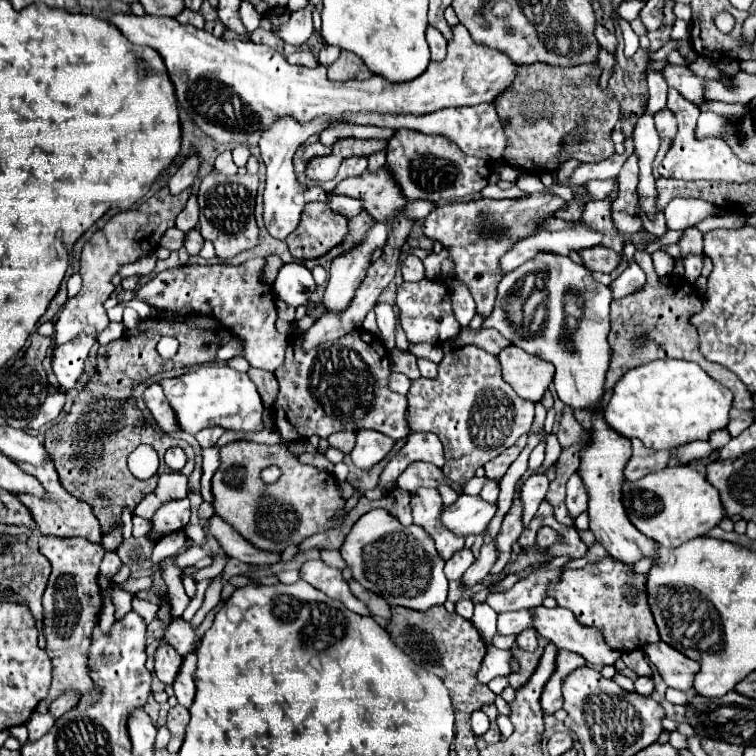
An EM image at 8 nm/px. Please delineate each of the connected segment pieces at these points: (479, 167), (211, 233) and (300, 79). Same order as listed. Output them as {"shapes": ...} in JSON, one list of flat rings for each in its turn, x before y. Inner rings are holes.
{"shapes":[[[399,129,387,143,387,167,397,177,403,195,409,201,453,201,465,195,479,193,489,179,487,161,477,157,463,157,463,151,443,135,425,135,411,129]],[[211,171,199,187,197,199,201,207,199,231,203,239,215,245,219,259,231,259,243,251,249,251,257,245,259,227,255,223,255,197,259,187,259,175,221,175]],[[113,15,109,21,131,43,149,45,163,57,181,107,201,131,217,143,231,145,257,145,261,131,273,119,285,115,299,123,331,117,331,125,337,125,345,113,359,111,425,115,445,107,493,103,495,97,511,87,517,73,515,61,497,49,475,43,461,23,453,27,447,57,441,63,431,61,427,71,409,83,385,83,385,79,377,79,375,75,367,81,333,83,321,65,315,69,289,65,281,53,267,45,257,45,247,39,227,41,213,37,205,29,181,25,173,17]]]}

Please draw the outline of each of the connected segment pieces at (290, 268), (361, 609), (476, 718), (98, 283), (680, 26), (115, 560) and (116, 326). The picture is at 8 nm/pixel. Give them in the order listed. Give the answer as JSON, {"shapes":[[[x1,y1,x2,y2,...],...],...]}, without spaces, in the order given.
{"shapes":[[[287,263,279,269,273,289,281,301,299,307,309,301,309,295,315,291,315,281,311,277,311,271,301,263]],[[305,561,303,567,299,569,299,575,301,575,303,581,307,581,315,589,323,591,331,599,341,601,345,607,349,607,349,611,359,613,359,615,369,615,369,617,373,615,369,611,369,607,351,593,349,585,343,579,343,575,341,575,339,569,329,567,323,561]],[[475,711,475,713,471,715,471,727,473,727,473,733,475,733,475,735,487,733,487,729,489,729,489,719,487,719,487,715,483,715,483,711]],[[163,187,161,191,157,191,149,201,145,201,139,209,129,209,129,211,121,211,115,217,111,217,107,221,107,225,97,231,83,247,81,253,81,277,83,277,83,289,79,291,77,297,67,299,67,303,63,305,59,319,55,323,55,331,57,331,57,345,71,341,75,335,79,335,81,331,85,331,85,327,93,325,97,327,97,331,101,333,107,325,107,313,103,307,103,301,113,293,115,285,111,283,111,279,119,273,119,269,127,263,135,263,139,257,155,251,159,247,159,241,163,237,163,233,175,225,175,217,183,211,187,199,191,195,191,187,181,191,179,195,171,195,167,187]],[[677,19,672,27,670,37,673,39,684,39,689,37,690,23]],[[105,553,103,561,101,561,101,575,107,575,107,577,113,577,117,573,121,565,121,559,117,553]],[[111,323,105,331,99,334,97,342,100,345,106,345,111,341,120,339,125,331,125,325,123,323]]]}

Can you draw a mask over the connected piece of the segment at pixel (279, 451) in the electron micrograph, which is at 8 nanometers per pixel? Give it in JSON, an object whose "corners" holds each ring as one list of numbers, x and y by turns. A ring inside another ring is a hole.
{"corners":[[251,441,227,443,225,447,221,447,221,465,213,475,213,497,215,497,215,513,263,551,285,551,285,543,301,543,313,533,333,527,335,525,331,521,333,515,345,505,331,473,303,465,297,459,297,455,291,453,285,445,261,445],[271,465,277,465,281,469,281,475,273,485,267,485,261,479,261,471]]}

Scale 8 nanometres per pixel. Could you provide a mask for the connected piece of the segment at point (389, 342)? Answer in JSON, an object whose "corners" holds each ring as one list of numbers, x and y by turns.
{"corners":[[377,303,375,313,379,323,379,337,383,339,385,349,391,353,395,349,395,313,387,303]]}

